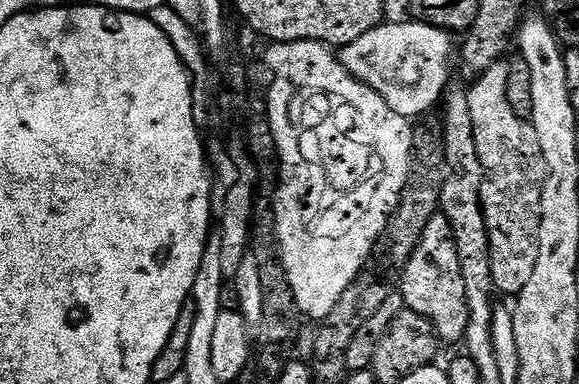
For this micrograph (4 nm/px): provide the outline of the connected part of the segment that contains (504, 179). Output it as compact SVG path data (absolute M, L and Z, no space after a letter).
M498 62L474 77L467 97L469 115L473 117L473 138L483 167L481 206L489 230L489 266L496 293L518 297L537 266L541 198L547 181L547 167L537 142L537 130L530 120L519 120L506 97L509 70Z

